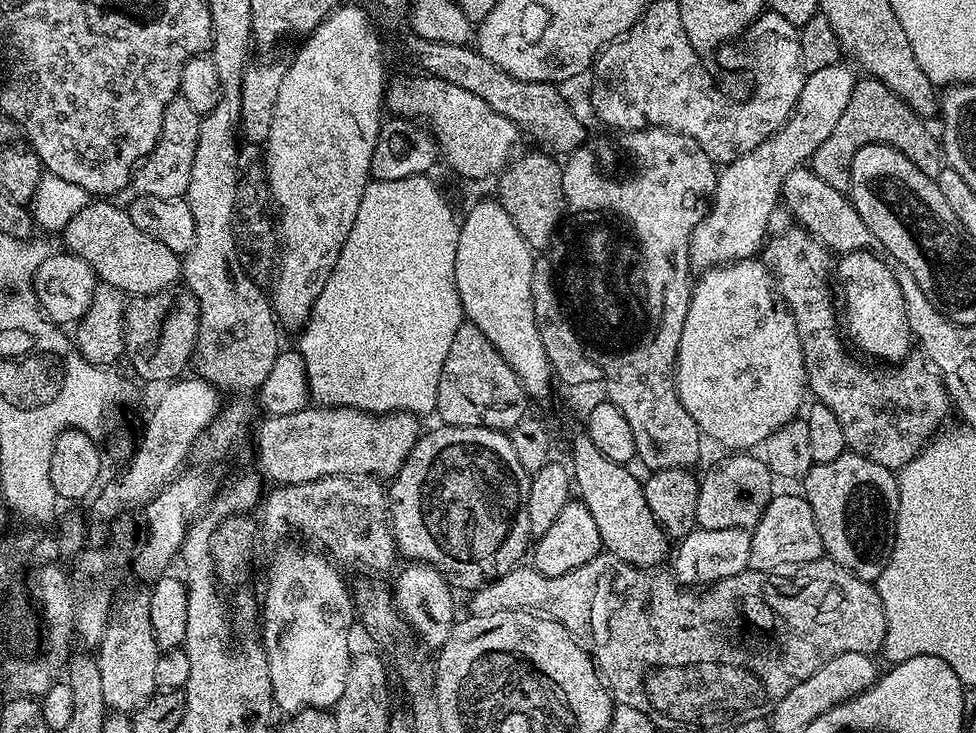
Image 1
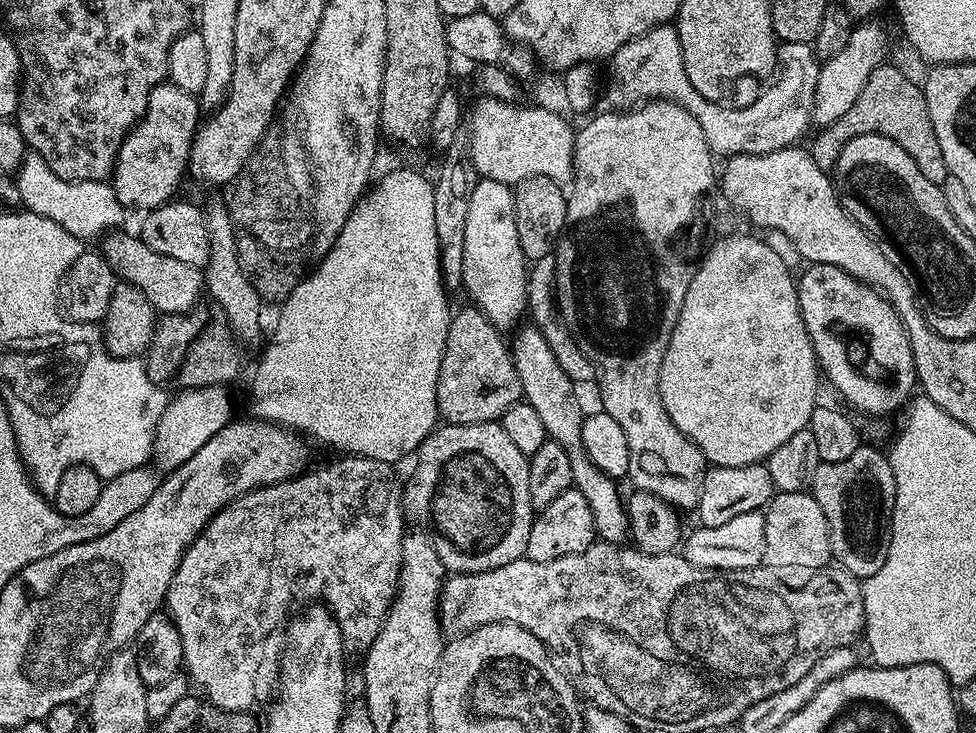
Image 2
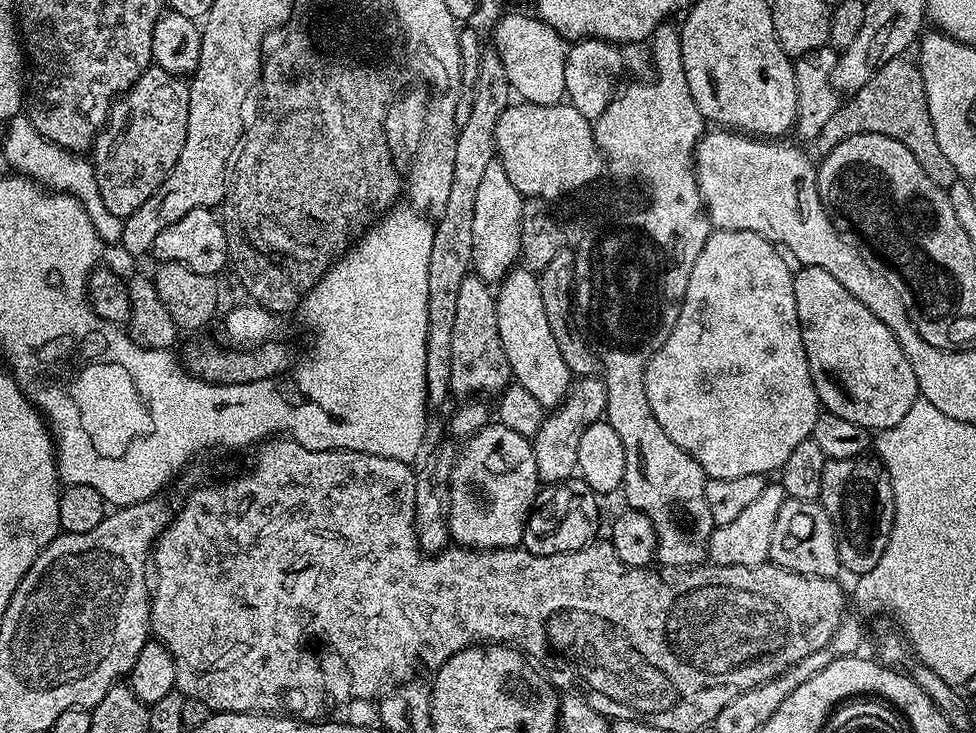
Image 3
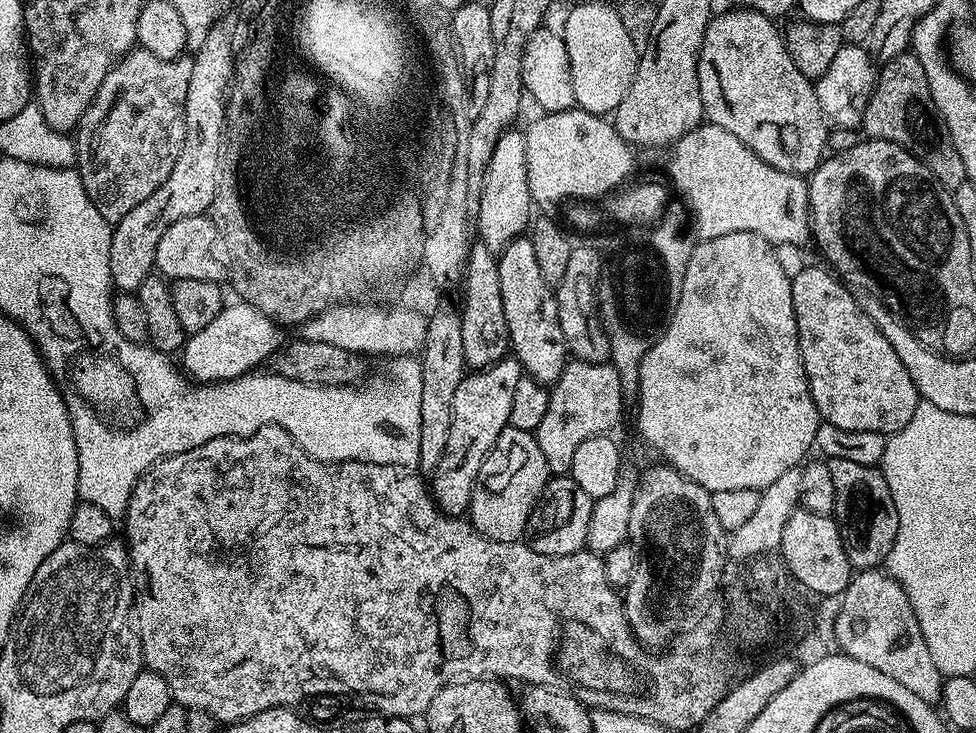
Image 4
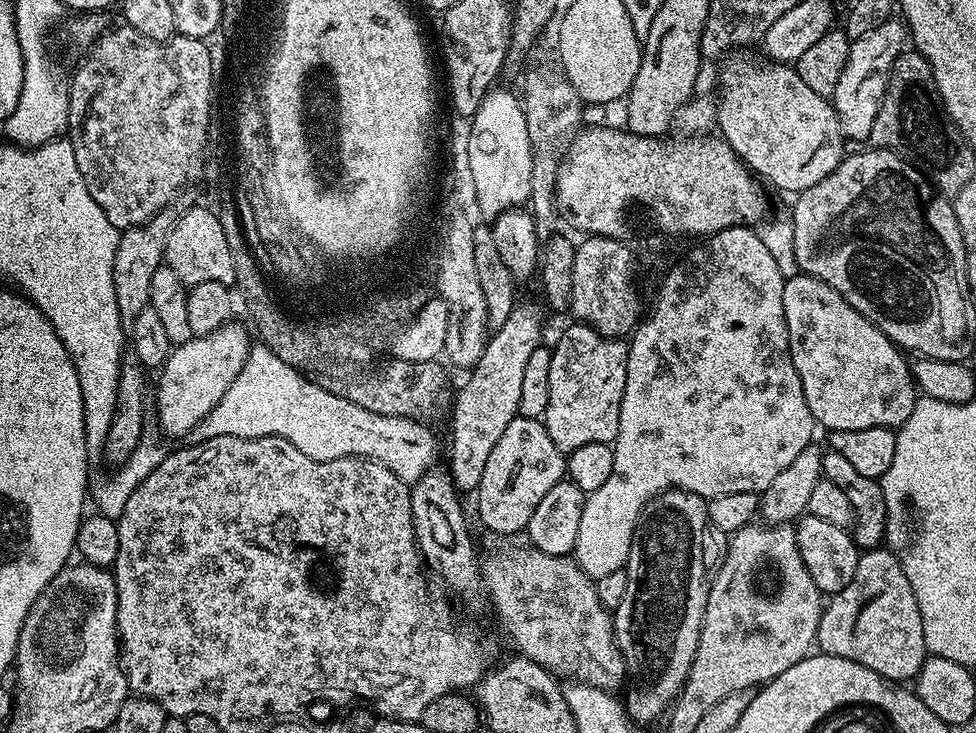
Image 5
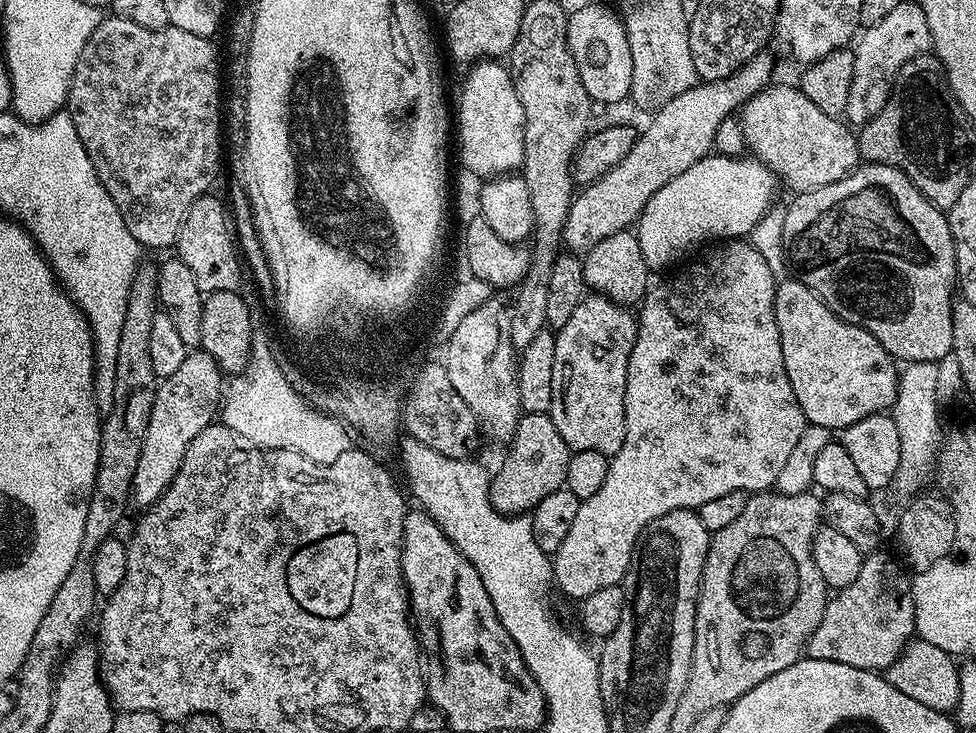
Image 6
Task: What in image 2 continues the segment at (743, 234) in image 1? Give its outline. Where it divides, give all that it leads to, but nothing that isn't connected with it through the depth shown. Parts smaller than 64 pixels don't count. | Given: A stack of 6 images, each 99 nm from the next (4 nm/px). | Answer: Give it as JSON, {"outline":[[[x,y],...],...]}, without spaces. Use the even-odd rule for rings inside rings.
{"outline":[[[860,22],[853,27],[850,38],[838,54],[827,57],[820,65],[818,86],[814,90],[814,106],[812,107],[812,124],[823,126],[830,122],[838,122],[854,101],[858,94],[862,94],[862,86],[866,86],[866,78],[874,74],[879,64],[885,63],[888,52],[888,32],[876,22]]]}

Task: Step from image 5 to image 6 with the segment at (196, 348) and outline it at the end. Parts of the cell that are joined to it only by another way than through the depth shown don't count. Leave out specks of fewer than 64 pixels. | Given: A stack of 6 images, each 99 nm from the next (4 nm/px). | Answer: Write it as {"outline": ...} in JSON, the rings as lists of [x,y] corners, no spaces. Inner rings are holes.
{"outline":[[[203,350],[189,351],[186,362],[170,378],[159,381],[154,394],[154,410],[150,410],[150,426],[146,429],[146,439],[142,454],[138,457],[138,468],[134,470],[131,503],[147,510],[160,495],[168,489],[170,482],[182,466],[190,442],[206,430],[206,426],[217,419],[222,404],[222,373],[213,356]]]}

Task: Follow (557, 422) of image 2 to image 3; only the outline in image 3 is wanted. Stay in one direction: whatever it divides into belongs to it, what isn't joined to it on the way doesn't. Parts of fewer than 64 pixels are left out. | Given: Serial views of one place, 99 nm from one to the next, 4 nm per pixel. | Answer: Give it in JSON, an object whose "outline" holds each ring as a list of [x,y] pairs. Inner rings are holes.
{"outline":[[[524,266],[513,268],[499,281],[495,297],[498,338],[502,338],[502,350],[506,350],[506,362],[510,362],[513,381],[521,384],[531,396],[538,398],[545,410],[559,408],[560,403],[568,396],[574,377],[566,366],[566,361],[562,359],[562,350],[558,350],[554,330],[550,330],[537,273]]]}

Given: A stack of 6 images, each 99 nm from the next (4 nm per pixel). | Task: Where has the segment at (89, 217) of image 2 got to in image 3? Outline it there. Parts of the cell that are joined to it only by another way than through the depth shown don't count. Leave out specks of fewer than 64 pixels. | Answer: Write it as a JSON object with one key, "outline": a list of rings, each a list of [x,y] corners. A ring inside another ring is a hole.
{"outline":[[[27,115],[13,116],[7,121],[6,128],[8,133],[4,136],[2,154],[6,158],[9,169],[13,173],[27,176],[42,188],[63,192],[65,196],[73,196],[86,210],[86,214],[90,214],[90,222],[94,222],[94,230],[101,242],[105,246],[119,245],[124,221],[121,217],[110,214],[102,204],[102,194],[98,194],[98,178],[93,161],[77,153],[67,152],[66,149],[47,140],[42,134],[38,134],[38,130],[34,130]]]}

